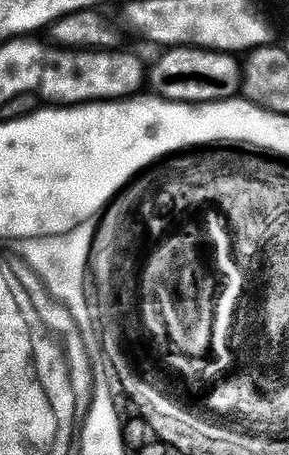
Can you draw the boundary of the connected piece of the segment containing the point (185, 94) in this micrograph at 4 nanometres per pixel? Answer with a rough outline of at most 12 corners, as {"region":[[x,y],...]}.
{"region":[[174,47],[150,67],[171,103],[221,103],[242,91],[227,51]]}

